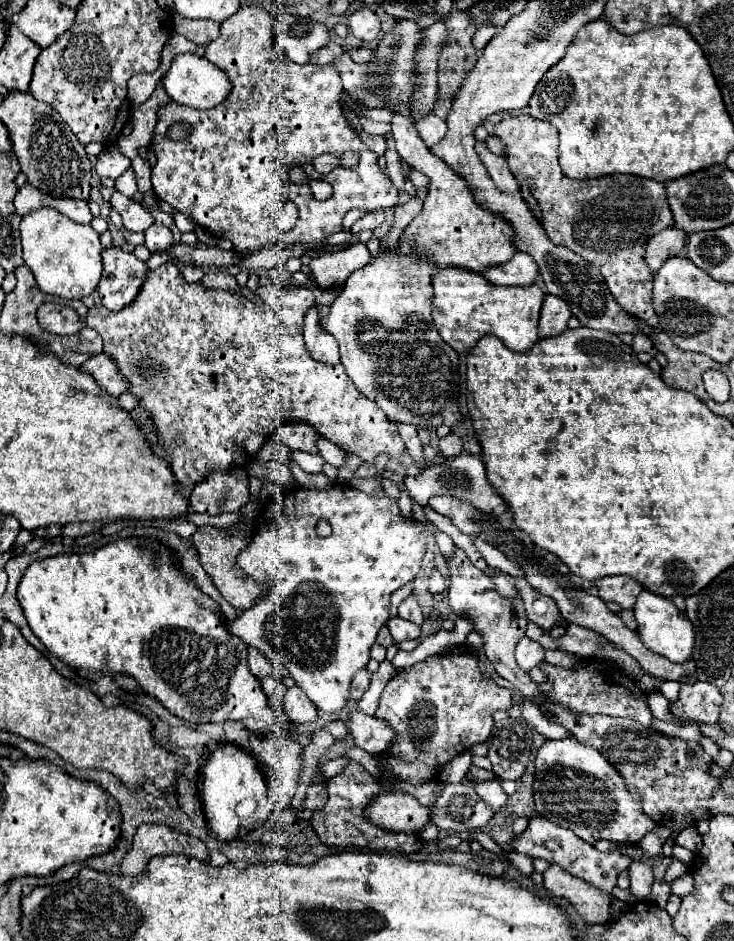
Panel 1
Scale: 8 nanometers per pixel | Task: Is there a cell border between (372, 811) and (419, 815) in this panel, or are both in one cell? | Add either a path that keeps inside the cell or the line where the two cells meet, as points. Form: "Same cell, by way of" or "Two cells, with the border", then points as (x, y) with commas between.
Same cell, by way of (402, 813), (415, 810)

